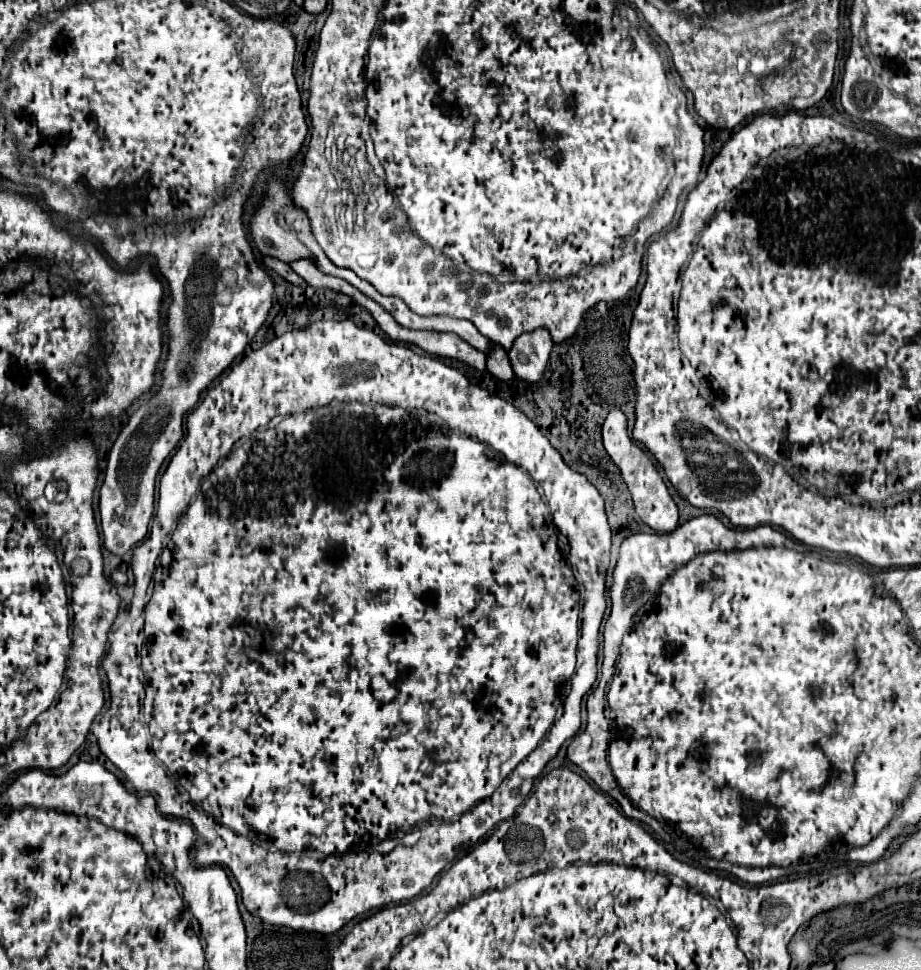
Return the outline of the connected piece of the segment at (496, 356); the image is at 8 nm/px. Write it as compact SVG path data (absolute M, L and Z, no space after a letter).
M496 344L492 346L492 352L488 354L486 366L488 366L488 372L494 378L502 380L502 382L510 382L510 380L516 378L514 370L512 370L512 366L508 362L508 354L506 354L506 350L502 346L496 346Z

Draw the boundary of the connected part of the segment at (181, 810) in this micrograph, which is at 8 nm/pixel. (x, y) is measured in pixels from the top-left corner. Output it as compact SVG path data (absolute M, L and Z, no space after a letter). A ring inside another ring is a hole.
M328 320L328 322L312 322L312 324L310 324L310 326L306 326L306 328L302 328L302 330L292 330L292 332L286 332L286 334L282 334L282 336L278 336L278 338L274 338L274 340L272 340L272 342L268 342L268 344L266 344L266 346L262 346L262 348L260 348L260 350L254 350L254 352L250 352L250 354L248 354L248 356L244 356L244 358L242 358L242 360L240 360L240 362L238 362L238 364L234 364L234 366L232 366L232 370L230 370L230 372L228 372L228 376L226 376L226 378L224 378L224 380L222 380L222 382L220 382L220 384L218 384L218 386L214 386L214 388L210 388L210 390L208 390L208 394L206 394L206 398L204 398L204 400L202 400L202 402L200 402L200 404L198 404L198 406L196 406L196 408L194 408L194 410L192 410L192 412L190 412L190 414L188 414L188 418L186 418L186 438L184 438L184 442L182 442L182 444L180 444L180 448L178 448L178 450L176 450L176 454L174 454L174 456L172 456L172 458L170 458L170 464L168 464L168 468L166 468L166 472L164 472L164 474L162 474L162 478L160 478L160 500L158 500L158 510L156 510L156 516L154 516L154 520L152 520L152 530L150 530L150 536L148 536L148 540L144 540L144 542L142 542L142 544L140 544L140 546L138 546L138 548L136 548L136 550L134 550L134 556L132 556L132 570L134 570L134 598L132 598L132 606L130 606L130 612L128 612L128 610L121 610L121 611L120 611L120 612L119 612L119 613L118 613L118 615L117 615L117 617L116 617L116 619L115 619L115 621L114 621L114 623L113 623L113 625L112 625L112 627L111 627L111 629L110 629L110 631L109 631L109 634L111 634L111 632L114 632L114 631L115 631L115 632L114 632L114 634L112 634L112 642L110 642L110 652L108 652L108 654L106 654L106 658L104 658L104 660L102 660L102 664L104 664L104 670L106 670L106 676L108 676L108 686L110 686L110 708L108 708L108 712L106 712L106 714L104 714L104 718L102 718L102 722L100 722L100 726L98 726L98 746L100 746L100 750L102 750L102 752L104 752L104 756L106 756L106 758L108 758L108 760L110 760L110 762L114 762L114 766L116 766L116 768L118 768L118 770L122 770L122 774L124 774L124 776L126 776L126 788L128 788L128 792L132 792L132 794L138 794L138 796L144 796L144 794L152 794L152 796L154 796L154 798L156 798L156 802L158 802L158 808L160 808L160 812L164 812L164 814L168 814L168 816L178 816L178 818L188 818L188 820L190 820L190 822L192 822L192 824L194 824L194 830L196 830L196 834L198 834L198 842L196 842L196 846L194 846L194 850L192 850L192 860L194 860L194 864L198 864L198 866L212 866L212 864L224 864L224 866L226 866L226 868L230 868L230 872L232 872L232 874L234 874L234 878L236 878L236 882L238 882L238 884L240 884L240 890L242 890L242 902L244 902L244 906L246 906L246 910L248 910L248 912L250 912L250 914L254 914L254 916L258 916L258 918L262 918L262 920L264 920L264 922L268 922L268 924L276 924L276 926L288 926L288 928L294 928L294 930L308 930L308 932L320 932L320 934L332 934L332 932L336 932L336 930L340 930L340 928L342 928L342 926L344 926L344 924L346 924L346 922L350 922L350 920L352 920L352 918L354 918L354 916L358 916L358 915L360 915L360 914L364 914L364 913L365 913L365 912L368 912L368 911L370 911L370 910L372 910L372 909L375 909L375 908L380 908L380 906L386 906L386 904L392 904L392 902L394 902L394 904L396 904L396 902L402 902L402 900L410 900L410 898L414 898L414 896L418 896L418 894L420 894L420 892L422 892L422 890L424 890L424 888L428 888L428 886L430 886L430 884L432 884L432 880L434 880L434 878L436 878L436 874L438 874L438 872L442 872L442 870L444 870L444 868L446 868L446 866L448 866L448 864L452 864L452 862L454 862L454 860L456 860L456 858L458 858L458 856L460 856L460 854L462 854L462 852L466 852L466 850L470 850L470 848L472 848L472 846L474 846L474 844L476 844L476 842L478 842L478 840L480 840L480 838L482 838L482 836L486 836L486 834L488 834L488 832L490 832L490 830L492 830L492 828L494 828L494 826L496 826L496 824L500 824L500 822L502 822L502 820L508 820L508 818L512 818L512 816L514 816L514 812L516 812L516 808L518 808L518 806L520 806L520 804L522 804L522 802L524 802L524 798L526 798L526 796L528 796L528 792L530 792L530 788L532 788L532 784L534 784L534 778L536 778L536 776L538 776L538 774L540 774L540 772L542 772L542 770L544 770L544 766L546 766L546 764L548 764L548 762L550 762L550 760L552 760L552 758L554 758L554 756L556 756L556 752L558 752L558 750L560 750L560 746L562 746L562 744L564 744L564 742L566 742L566 740L570 740L570 738L574 738L574 736L576 736L576 734L578 734L578 730L580 730L580 710L582 710L582 708L580 708L580 702L582 702L582 696L584 696L584 694L586 694L586 692L588 692L588 690L590 690L590 688L592 688L592 684L594 684L594 682L595 682L595 681L596 681L596 678L597 678L597 653L598 653L598 646L599 646L599 630L600 630L600 625L601 625L601 622L602 622L602 616L604 616L604 610L606 610L606 596L604 596L604 590L606 590L606 570L608 570L608 566L610 566L610 544L612 544L612 540L610 540L610 524L608 524L608 518L606 518L606 510L604 510L604 500L602 500L602 496L600 496L600 492L598 492L598 490L596 490L596 486L594 486L594 484L592 484L592 482L590 482L590 480L588 480L588 478L586 478L586 476L582 476L582 474L578 474L578 472L574 472L574 470L570 470L570 468L568 468L568 466L566 466L566 464L564 464L564 460L562 460L562 456L560 456L560 452L558 452L558 450L556 450L556 448L554 448L554 446L552 446L552 444L550 444L550 442L548 442L548 438L546 438L546 436L544 436L544 434L542 434L542 432L540 432L540 430L538 430L538 428L536 428L536 424L534 424L534 422L530 422L530 420L528 420L528 418L526 418L526 414L524 414L524 412L520 412L520 410L518 410L518 408L516 408L516 406L512 406L512 404L510 404L510 402L506 402L506 400L502 400L502 398L498 398L498 396L494 396L494 394L490 394L490 392L486 392L486 390L482 390L482 388L478 388L478 386L474 386L474 384L470 384L470 382L468 382L468 378L466 378L466 376L464 376L464 374L462 374L462 372L458 372L458 370L456 370L456 368L450 368L450 366L446 366L446 364L442 364L442 362L440 362L440 360L436 360L436 358L430 358L430 356L420 356L420 354L416 354L416 352L414 352L414 350L410 350L410 348L408 348L408 346L402 346L402 344L396 344L396 342L388 342L388 340L384 340L384 338L380 338L380 336L378 336L378 334L374 334L374 332L372 332L372 330L364 330L364 328L358 328L358 326L356 326L356 324L354 324L354 322L352 322L352 320L342 320L342 322L336 322L336 320ZM248 436L252 436L252 442L244 442L244 446L234 446L234 444L236 444L236 442L238 442L238 440L240 440L240 438L248 438ZM532 480L534 480L534 482L538 482L538 484L540 484L540 486L542 486L542 490L544 490L544 496L546 496L546 500L548 500L548 506L550 506L550 512L552 512L552 516L550 516L550 512L548 512L548 506L546 506L546 504L544 504L544 502L542 502L542 498L540 498L540 494L538 494L538 490L536 490L536 486L534 486L534 482L532 482ZM198 486L200 486L200 492L198 492L198 496L196 496L196 500L194 500L194 502L192 502L192 504L190 504L190 506L188 506L188 502L190 502L190 496L192 496L192 492L196 492L196 488L198 488ZM556 528L558 528L558 530L560 530L560 532L562 532L562 534L564 534L564 536L566 536L566 538L568 538L568 542L569 542L569 545L570 545L570 551L569 551L569 554L568 554L568 556L567 556L567 560L566 560L566 556L564 556L564 552L562 552L562 550L560 550L560 546L558 546L558 530L556 530ZM160 554L162 554L162 568L164 568L164 578L162 578L162 582L160 582L160 584L154 584L154 594L152 594L152 598L150 598L150 602L148 602L148 586L150 586L150 582L152 582L152 574L154 574L154 571L155 571L155 570L156 570L156 568L157 568L157 567L158 567L158 564L160 564ZM488 696L492 696L492 698L494 698L494 704L492 704L492 706L494 706L494 708L492 708L492 710L488 710L488 708L486 708L486 706L484 706L484 700L486 700L486 698L488 698ZM562 696L564 696L564 706L562 706L562 708L560 708L560 716L556 716L556 710L558 710L558 706L560 706L560 698L562 698ZM434 822L444 822L444 824L438 824L438 836L426 836L426 838L422 838L422 840L420 840L420 846L414 846L414 848L412 848L412 850L414 850L414 852L410 852L410 850L408 850L408 848L406 848L406 846L398 846L398 848L396 848L396 850L392 850L392 852L388 852L388 854L378 854L378 852L366 852L366 850L364 850L364 848L368 848L368 846L376 846L376 844L378 844L378 842L382 842L382 840L386 840L386 838L388 838L388 836L396 836L396 834L404 834L404 832L410 832L410 830L414 830L414 828L418 828L418 826L424 826L424 824L434 824Z

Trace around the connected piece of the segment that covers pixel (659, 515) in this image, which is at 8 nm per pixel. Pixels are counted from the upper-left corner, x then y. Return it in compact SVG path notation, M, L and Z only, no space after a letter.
M614 408L606 416L604 426L602 426L602 438L604 438L604 448L606 448L608 456L620 468L622 478L628 484L628 490L632 494L638 516L656 532L672 532L678 526L678 506L672 500L662 476L660 476L660 472L658 472L658 468L656 468L656 464L652 460L652 456L630 438L630 434L628 434L628 418L626 418L624 412Z

